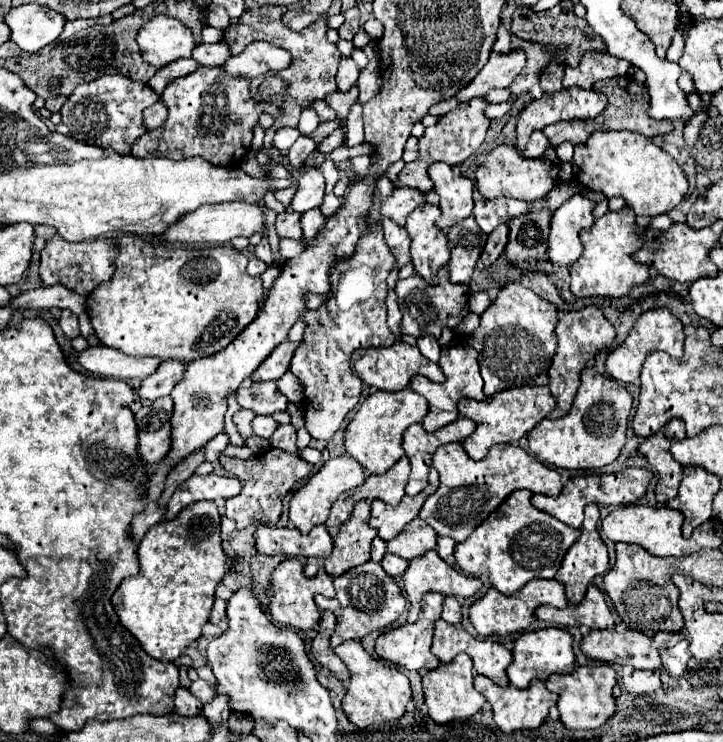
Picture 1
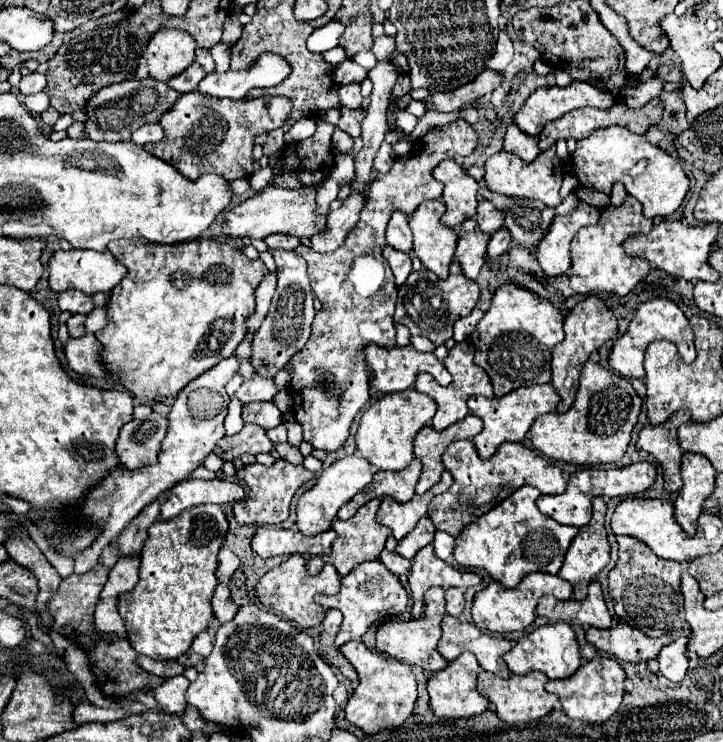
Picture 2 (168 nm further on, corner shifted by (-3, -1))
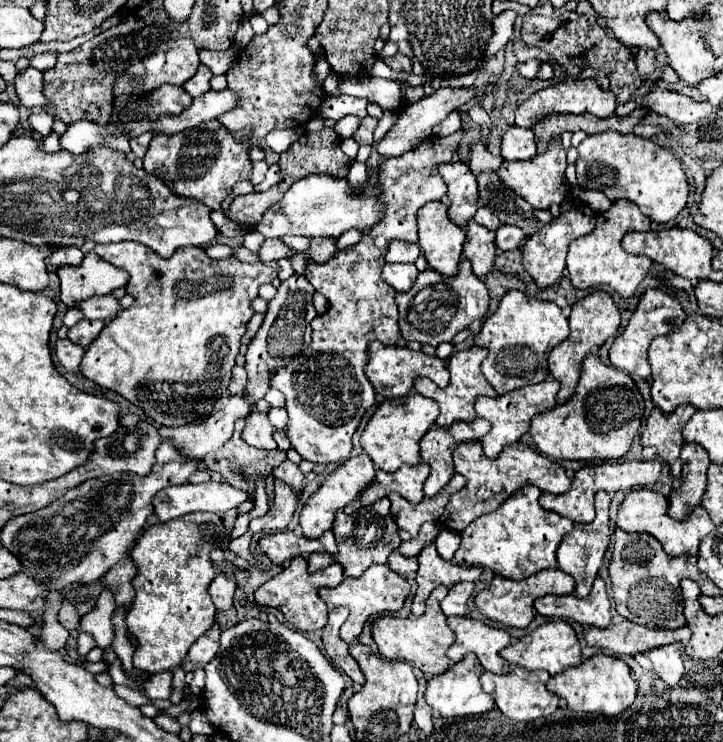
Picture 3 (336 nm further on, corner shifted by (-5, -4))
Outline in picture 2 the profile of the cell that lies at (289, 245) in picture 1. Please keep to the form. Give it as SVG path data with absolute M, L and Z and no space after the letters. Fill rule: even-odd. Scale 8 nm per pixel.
M457 119L449 125L435 127L427 135L423 135L419 141L415 141L413 149L405 155L395 159L393 167L389 173L377 173L375 181L371 183L369 195L365 199L365 207L361 209L361 217L353 231L347 235L345 243L333 251L333 253L315 253L311 247L299 245L295 251L307 261L307 273L311 279L311 287L317 295L317 299L323 303L323 309L317 311L313 319L313 331L311 337L305 345L303 351L299 351L287 365L291 371L291 381L309 381L309 383L299 383L291 387L291 397L293 397L293 413L297 423L303 427L303 437L313 449L323 449L323 451L337 451L345 445L349 437L351 423L355 415L361 411L361 407L369 401L369 371L365 365L365 353L363 349L369 343L381 345L381 347L395 347L395 321L393 321L393 311L395 311L395 301L397 301L397 285L393 281L391 267L385 263L381 249L385 247L385 229L389 223L389 217L395 211L402 211L408 216L427 199L437 199L441 197L444 185L433 177L433 169L437 163L443 159L459 159L465 155L471 155L473 149L477 147L477 135L471 129L471 125L465 119ZM321 377L325 377L329 383L321 385L317 383Z

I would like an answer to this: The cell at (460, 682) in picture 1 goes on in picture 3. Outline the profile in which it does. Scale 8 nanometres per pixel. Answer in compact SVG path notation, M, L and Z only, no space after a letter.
M467 654L461 662L453 664L447 672L437 674L437 676L433 676L433 678L427 682L427 690L425 690L425 700L427 700L427 704L429 704L437 714L441 714L443 718L475 716L475 714L485 714L485 712L489 712L495 704L493 704L491 696L481 690L481 684L479 684L479 676L481 676L481 674L483 674L483 668L481 668L477 656L475 656L475 654Z

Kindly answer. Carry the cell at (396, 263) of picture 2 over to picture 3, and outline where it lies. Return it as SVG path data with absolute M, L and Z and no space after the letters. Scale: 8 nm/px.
M387 262L383 266L383 280L387 280L387 284L391 284L397 292L407 292L417 278L419 270L415 268L415 264L391 264Z

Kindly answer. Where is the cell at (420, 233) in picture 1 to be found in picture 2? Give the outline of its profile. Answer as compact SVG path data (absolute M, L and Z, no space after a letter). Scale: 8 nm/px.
M441 199L425 201L411 215L409 225L413 231L413 253L421 259L423 267L445 279L453 261L457 233L441 223L445 203Z

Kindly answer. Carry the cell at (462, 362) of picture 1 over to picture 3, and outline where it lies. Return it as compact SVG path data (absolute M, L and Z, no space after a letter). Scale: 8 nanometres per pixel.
M471 346L469 350L461 350L457 354L453 354L449 358L449 372L451 372L451 382L447 388L439 388L435 386L429 378L417 378L415 380L415 390L431 400L435 400L441 408L441 414L437 418L437 426L441 428L447 428L455 422L471 422L475 418L475 410L473 410L473 404L475 404L475 398L477 396L491 396L495 398L497 392L493 390L493 386L487 382L487 378L481 374L481 360L487 356L487 348L479 348L479 346Z

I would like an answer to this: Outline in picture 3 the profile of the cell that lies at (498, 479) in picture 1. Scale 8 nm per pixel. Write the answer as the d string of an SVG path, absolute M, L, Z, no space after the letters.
M463 442L455 448L453 462L455 462L455 472L465 476L467 484L465 488L461 488L449 498L445 512L441 514L441 524L447 530L455 530L455 532L463 532L481 514L489 514L497 510L515 490L527 484L533 484L541 492L551 492L551 494L563 494L571 488L571 480L565 476L565 470L561 464L549 460L547 456L535 452L533 448L521 442L505 446L501 450L501 456L497 456L497 460L489 460L483 454L479 442Z

